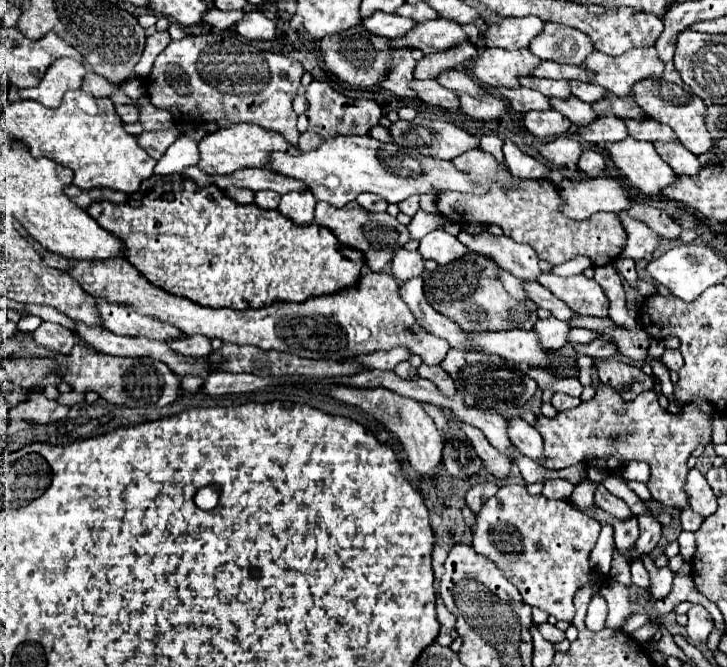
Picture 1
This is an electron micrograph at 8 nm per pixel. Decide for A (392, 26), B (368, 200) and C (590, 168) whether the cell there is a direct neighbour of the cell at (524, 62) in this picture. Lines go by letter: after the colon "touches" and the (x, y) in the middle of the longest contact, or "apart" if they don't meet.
A: apart
B: apart
C: apart

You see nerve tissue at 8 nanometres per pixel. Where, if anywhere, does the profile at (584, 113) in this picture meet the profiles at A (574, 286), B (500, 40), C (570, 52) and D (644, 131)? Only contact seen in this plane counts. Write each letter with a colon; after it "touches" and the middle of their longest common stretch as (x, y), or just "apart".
A: apart
B: apart
C: apart
D: apart

